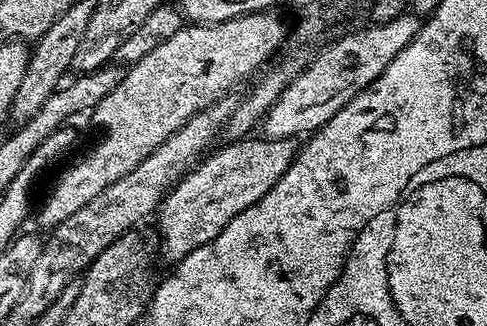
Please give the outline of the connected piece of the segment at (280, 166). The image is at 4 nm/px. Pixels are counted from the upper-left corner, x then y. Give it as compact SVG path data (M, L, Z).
M255 138L224 142L220 151L212 150L206 157L200 158L168 191L157 212L163 255L168 264L178 263L193 253L193 249L201 249L201 245L213 241L213 237L217 237L217 233L221 233L221 229L225 229L237 213L261 201L261 197L265 197L265 193L269 193L281 177L285 177L285 171L295 161L301 148L295 139Z

